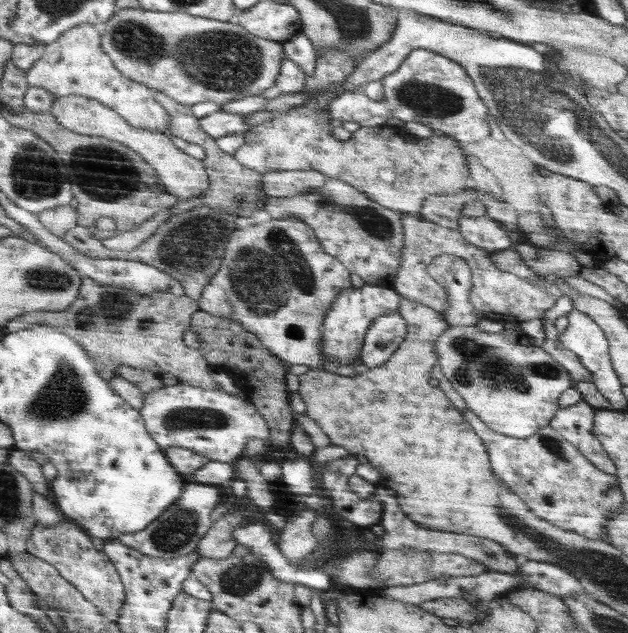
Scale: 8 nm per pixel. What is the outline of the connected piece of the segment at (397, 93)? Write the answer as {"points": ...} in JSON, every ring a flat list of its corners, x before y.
{"points":[[413,49,407,59,399,65,399,68,395,72,387,73,380,82,384,90,381,100,370,101,366,95,362,94,362,91,344,92,333,99,328,107,321,109,322,113,337,121,356,122,361,127,386,124,386,121,370,121,366,117,368,113,376,115,376,117,390,118,390,115,392,115,392,118,402,119,404,123,417,122,436,130,436,132,453,136,456,141,468,141,468,143,484,139,484,137,490,135,490,125,486,121,486,103,479,96,474,81,468,77,467,70,458,61,452,61,450,58,444,57,443,54,429,49]]}

